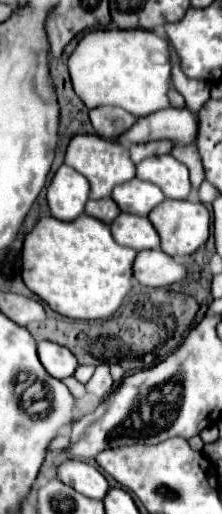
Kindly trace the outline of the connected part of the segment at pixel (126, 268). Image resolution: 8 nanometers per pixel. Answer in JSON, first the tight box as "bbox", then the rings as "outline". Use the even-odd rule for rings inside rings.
{"bbox":[23,214,133,320],"outline":[[[81,214],[73,222],[61,222],[43,216],[25,236],[23,244],[23,282],[45,300],[51,310],[75,320],[107,320],[111,318],[133,284],[133,248],[119,246],[105,222]]]}

